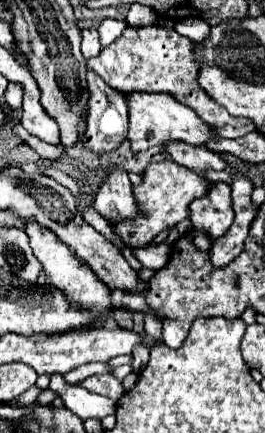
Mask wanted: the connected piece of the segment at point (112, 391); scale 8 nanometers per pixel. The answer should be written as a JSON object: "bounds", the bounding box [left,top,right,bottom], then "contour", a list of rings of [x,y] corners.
{"bounds":[79,373,125,403],"contour":[[[105,373],[105,375],[95,375],[95,377],[87,377],[79,383],[81,387],[85,387],[87,391],[93,391],[93,393],[99,393],[103,397],[109,397],[113,399],[115,403],[123,397],[125,389],[123,385],[113,377],[113,373]]]}

